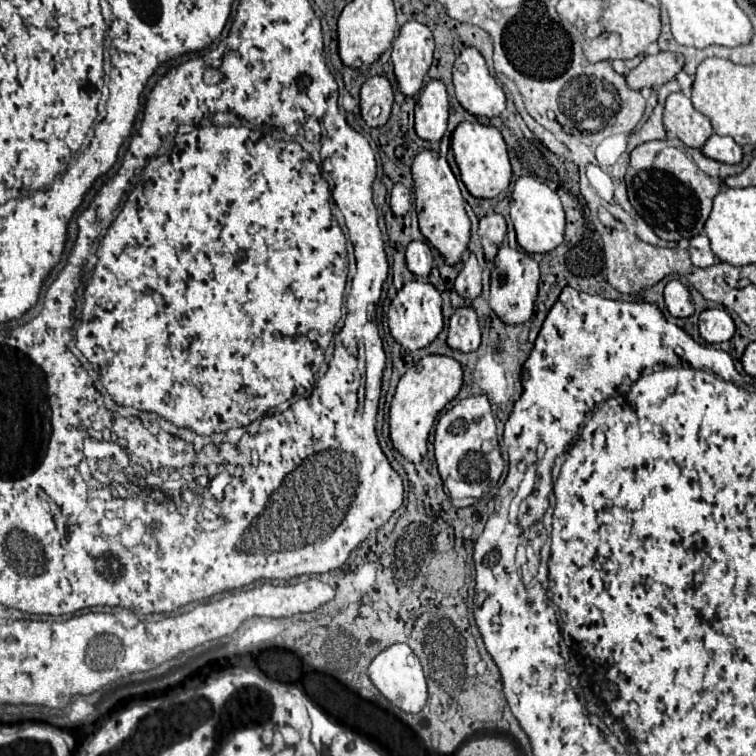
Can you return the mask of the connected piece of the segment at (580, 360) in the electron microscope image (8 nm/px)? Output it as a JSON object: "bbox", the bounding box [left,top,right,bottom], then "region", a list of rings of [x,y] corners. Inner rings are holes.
{"bbox":[522,286,734,414],"region":[[[566,286],[548,312],[536,338],[536,346],[532,348],[524,364],[522,386],[528,392],[528,402],[532,402],[534,408],[546,406],[546,412],[550,414],[554,402],[594,402],[596,406],[598,402],[612,398],[622,384],[634,384],[634,380],[638,380],[642,372],[654,372],[656,368],[678,368],[678,364],[690,364],[690,368],[706,368],[706,372],[714,372],[714,376],[722,376],[722,380],[730,380],[730,384],[734,384],[734,378],[724,378],[722,374],[722,358],[730,360],[724,350],[706,348],[682,328],[670,324],[656,304],[608,300],[598,294],[586,294]],[[544,396],[546,404],[540,402],[540,398]]]}

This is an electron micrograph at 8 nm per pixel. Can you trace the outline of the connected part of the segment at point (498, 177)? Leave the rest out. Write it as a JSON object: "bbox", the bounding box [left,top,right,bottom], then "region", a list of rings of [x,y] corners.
{"bbox":[452,122,512,198],"region":[[[462,122],[452,134],[452,150],[456,164],[460,168],[460,178],[468,192],[476,198],[494,198],[504,192],[510,184],[512,170],[506,142],[496,126],[486,126],[480,122]]]}

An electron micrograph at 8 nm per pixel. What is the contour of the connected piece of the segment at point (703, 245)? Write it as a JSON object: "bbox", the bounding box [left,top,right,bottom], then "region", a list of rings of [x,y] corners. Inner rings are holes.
{"bbox":[690,234,716,268],"region":[[[706,234],[694,236],[690,240],[690,256],[692,256],[692,264],[698,266],[698,268],[708,268],[710,264],[714,264],[716,256],[710,248],[710,240],[708,240]]]}

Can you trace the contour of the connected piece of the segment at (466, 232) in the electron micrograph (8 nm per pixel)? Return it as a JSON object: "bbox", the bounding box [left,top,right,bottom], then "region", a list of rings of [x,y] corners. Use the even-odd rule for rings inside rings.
{"bbox":[411,150,470,264],"region":[[[422,150],[411,166],[414,178],[414,196],[416,196],[416,212],[420,220],[420,232],[426,240],[444,256],[446,264],[458,264],[462,252],[470,242],[470,218],[464,210],[464,198],[458,188],[458,180],[450,170],[444,156],[434,150]]]}

